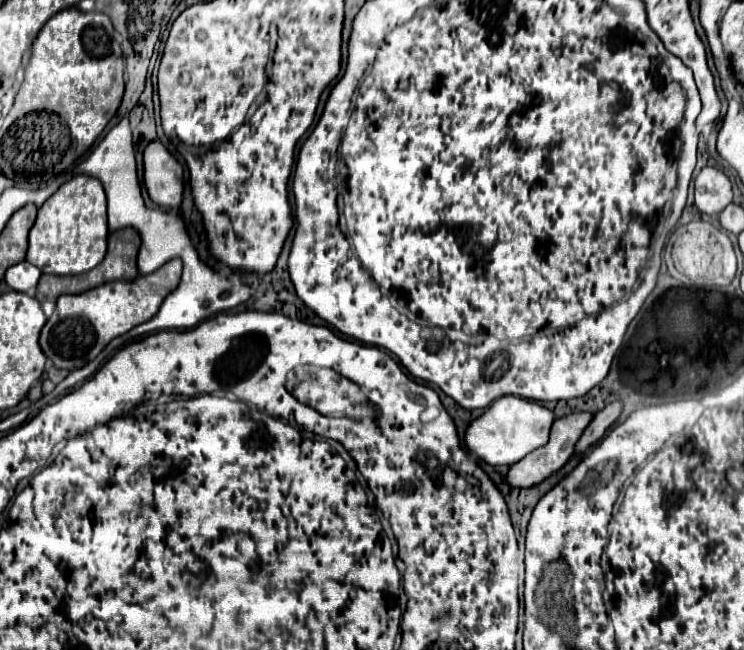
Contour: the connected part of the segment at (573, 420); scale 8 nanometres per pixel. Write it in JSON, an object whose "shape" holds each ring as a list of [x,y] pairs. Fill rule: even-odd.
{"shape":[[[581,411],[581,413],[571,413],[567,417],[561,417],[553,423],[553,429],[551,429],[551,437],[549,437],[549,443],[543,445],[541,449],[535,449],[531,451],[529,455],[525,455],[521,461],[517,461],[515,465],[511,465],[509,469],[509,475],[507,475],[507,481],[509,485],[513,487],[533,487],[541,481],[545,481],[551,473],[555,473],[557,469],[561,469],[567,459],[575,453],[575,443],[577,439],[583,435],[585,427],[591,423],[595,413],[589,413],[589,411]]]}

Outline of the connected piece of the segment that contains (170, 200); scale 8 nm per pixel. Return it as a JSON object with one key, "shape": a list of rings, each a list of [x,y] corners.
{"shape":[[[161,141],[149,143],[143,153],[145,185],[155,205],[163,209],[179,209],[183,199],[183,167],[161,145]]]}

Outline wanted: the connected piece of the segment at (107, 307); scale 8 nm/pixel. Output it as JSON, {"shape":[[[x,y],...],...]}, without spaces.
{"shape":[[[171,259],[155,273],[139,275],[135,281],[109,281],[79,295],[61,295],[53,317],[47,319],[41,331],[43,353],[59,369],[81,369],[93,361],[111,339],[151,319],[159,311],[163,299],[179,285],[181,269],[181,259]]]}

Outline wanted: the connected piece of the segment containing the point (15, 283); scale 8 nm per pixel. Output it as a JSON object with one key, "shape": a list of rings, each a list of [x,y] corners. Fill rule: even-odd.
{"shape":[[[21,261],[13,267],[9,267],[7,273],[5,273],[7,285],[15,291],[31,291],[33,287],[37,287],[39,277],[41,277],[41,269],[33,267],[27,261]]]}

